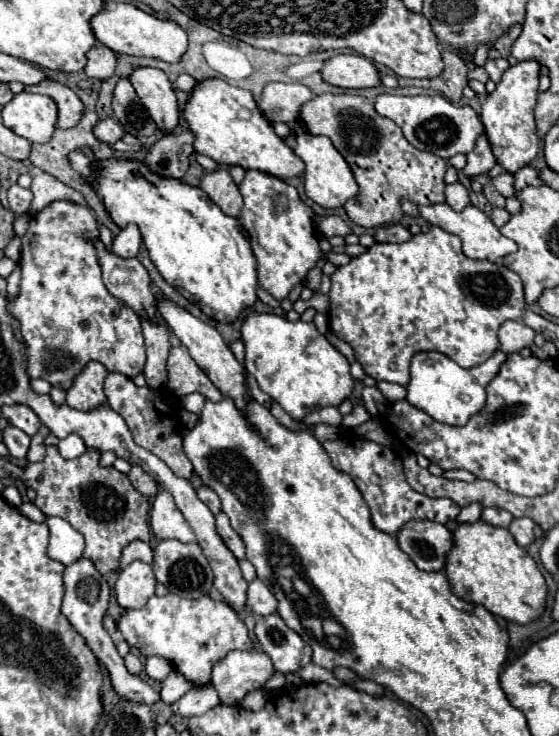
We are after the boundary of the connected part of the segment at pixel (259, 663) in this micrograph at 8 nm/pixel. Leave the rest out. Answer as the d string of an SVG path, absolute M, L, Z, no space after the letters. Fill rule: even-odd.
M230 651L212 669L212 687L224 705L242 705L250 691L262 689L276 673L272 659L262 651Z

